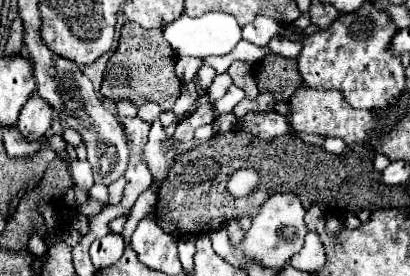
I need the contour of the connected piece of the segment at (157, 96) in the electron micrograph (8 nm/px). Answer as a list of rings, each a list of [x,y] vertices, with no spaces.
[[[130,21],[124,23],[122,35],[118,41],[118,49],[110,57],[106,71],[104,71],[104,81],[102,81],[102,89],[100,89],[102,97],[112,99],[114,103],[130,99],[134,107],[142,107],[144,103],[154,101],[162,109],[172,109],[174,101],[180,95],[180,85],[182,85],[178,81],[178,77],[174,75],[176,53],[172,51],[172,47],[168,47],[168,43],[164,39],[154,39],[154,43],[144,43],[144,49],[140,51],[140,41],[154,33],[162,33],[162,29],[144,31],[136,23],[130,23]]]

